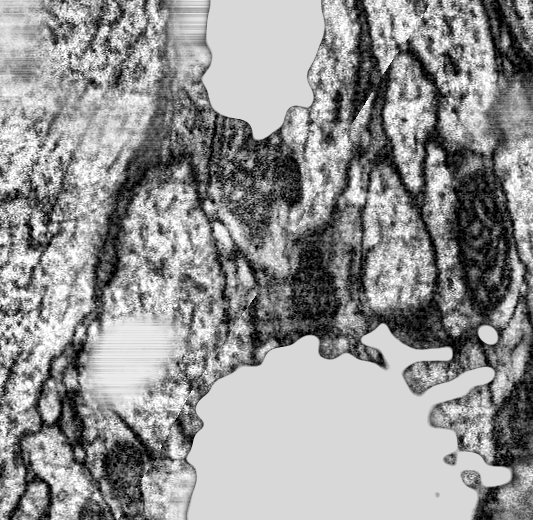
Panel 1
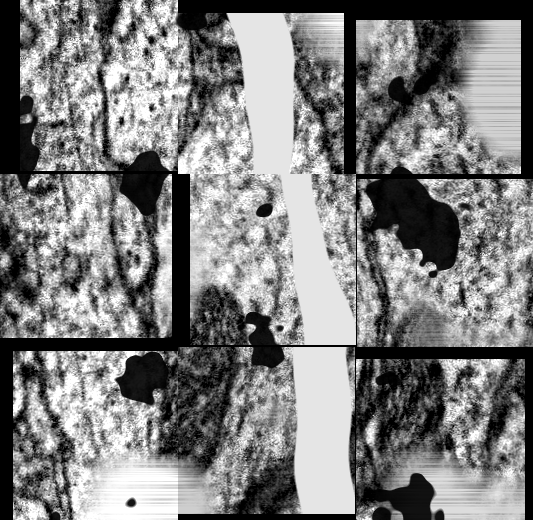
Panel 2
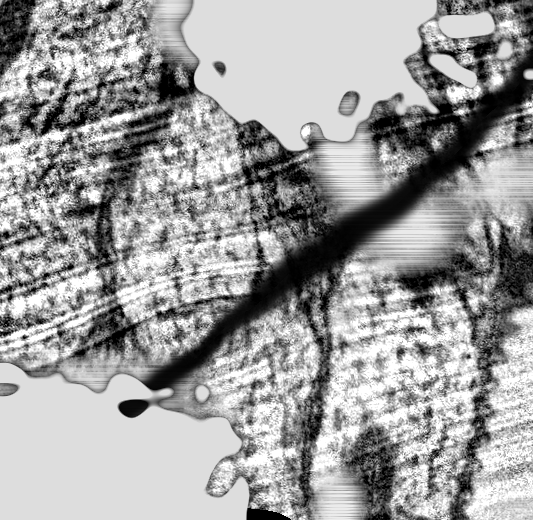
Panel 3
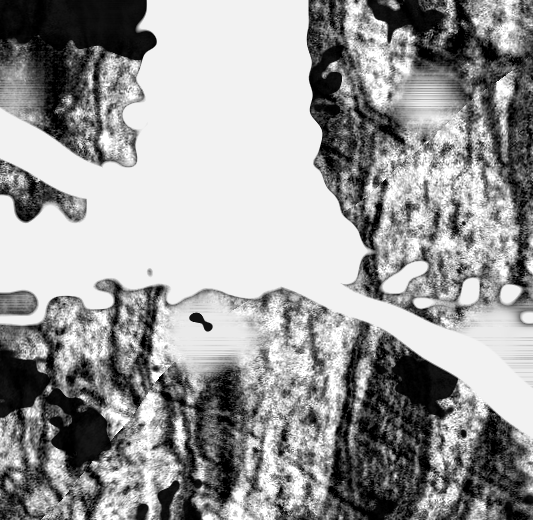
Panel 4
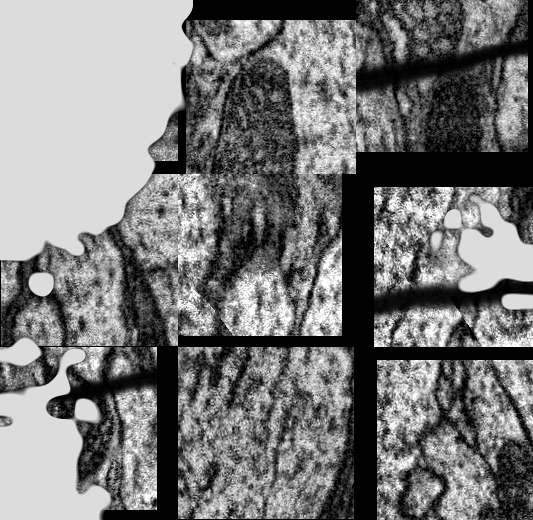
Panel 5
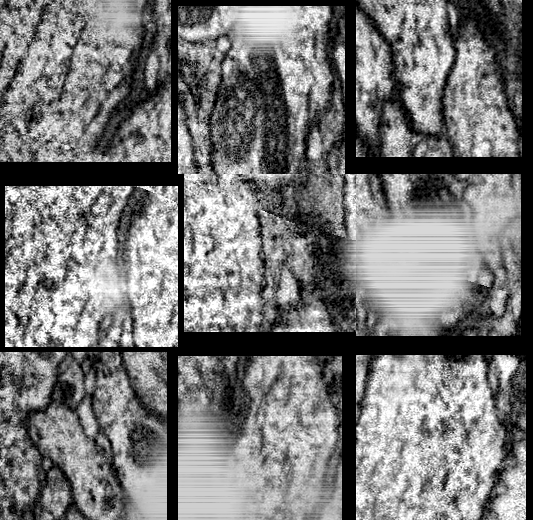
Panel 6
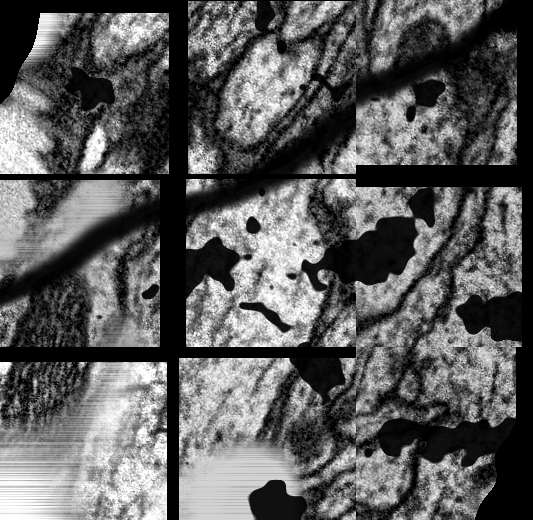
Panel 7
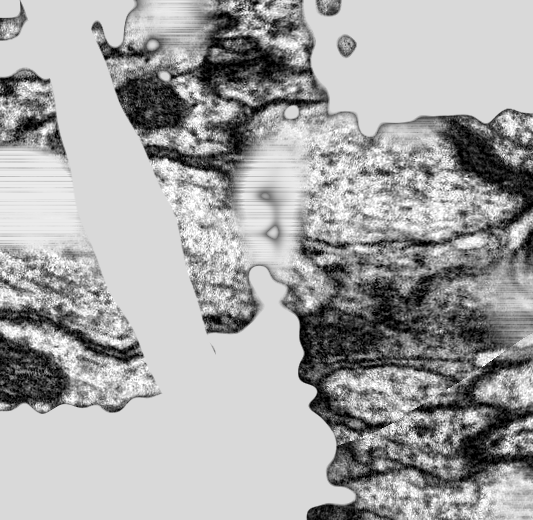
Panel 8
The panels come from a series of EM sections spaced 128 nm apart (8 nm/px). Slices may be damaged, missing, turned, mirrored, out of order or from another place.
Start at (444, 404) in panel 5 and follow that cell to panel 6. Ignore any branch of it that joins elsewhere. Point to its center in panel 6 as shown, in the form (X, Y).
(69, 390)

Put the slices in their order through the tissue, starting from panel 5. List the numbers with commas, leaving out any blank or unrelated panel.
5, 1, 6, 3, 8, 7, 4, 2

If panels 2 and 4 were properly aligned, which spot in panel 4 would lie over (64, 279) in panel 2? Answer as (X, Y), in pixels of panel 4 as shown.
(70, 305)

